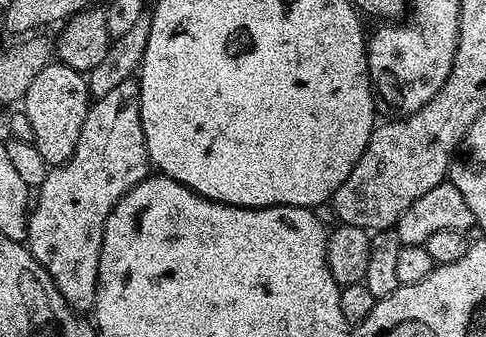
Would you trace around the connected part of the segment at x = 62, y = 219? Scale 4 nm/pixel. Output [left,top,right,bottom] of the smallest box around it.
[27,79,150,311]

